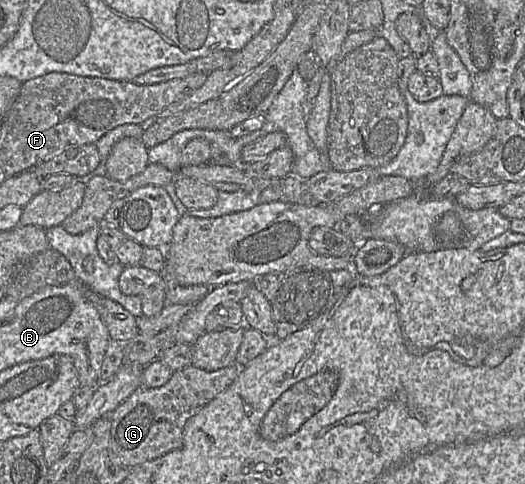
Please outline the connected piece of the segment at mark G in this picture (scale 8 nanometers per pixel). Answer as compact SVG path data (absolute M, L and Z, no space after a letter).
M236 363L215 371L206 371L190 364L174 371L163 386L138 387L109 415L110 461L116 466L134 468L180 448L186 422L226 389L237 378L240 369Z

